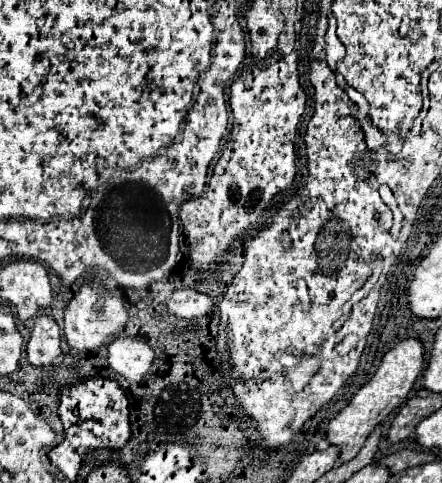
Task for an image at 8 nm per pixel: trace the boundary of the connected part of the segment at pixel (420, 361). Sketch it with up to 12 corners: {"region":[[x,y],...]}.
{"region":[[402,339],[328,425],[356,457],[372,429],[406,401],[422,369],[420,339]]}

